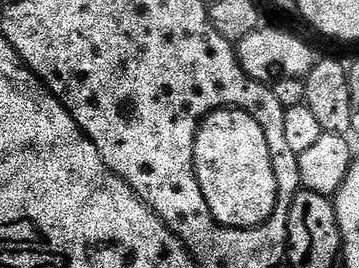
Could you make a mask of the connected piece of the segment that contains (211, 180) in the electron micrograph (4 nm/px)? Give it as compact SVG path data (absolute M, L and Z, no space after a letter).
M216 109L201 121L194 145L199 189L217 224L228 229L253 229L273 213L278 181L269 143L261 124L241 109Z

